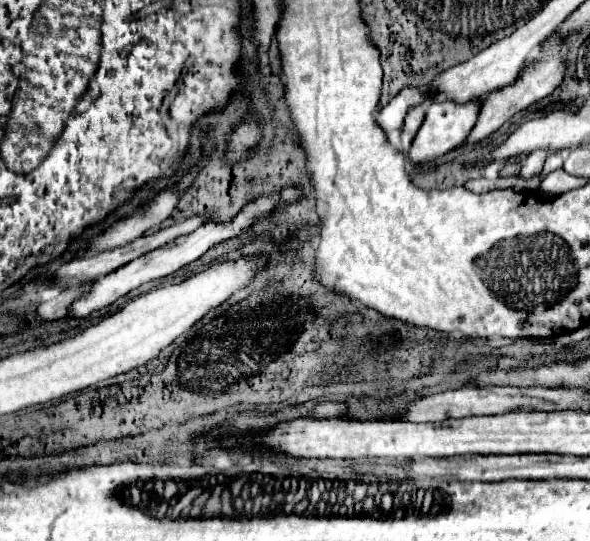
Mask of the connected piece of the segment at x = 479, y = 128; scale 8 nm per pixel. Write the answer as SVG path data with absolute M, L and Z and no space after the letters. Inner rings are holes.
M551 35L551 37L541 45L541 57L539 57L535 63L527 65L527 69L523 69L521 77L517 77L517 81L515 81L513 85L501 87L501 89L497 89L497 91L491 93L491 101L487 101L487 105L481 107L479 117L477 117L477 123L475 123L473 129L469 131L469 135L467 135L467 139L463 141L463 145L469 145L469 143L473 145L473 143L479 143L479 141L487 139L487 137L489 137L491 133L495 133L505 121L509 121L515 113L519 113L519 111L527 109L529 105L541 101L543 97L551 95L551 93L559 87L559 83L561 83L561 79L563 79L563 75L565 75L563 51L565 51L567 47L569 47L569 43L561 45L561 41L555 41L555 35Z

